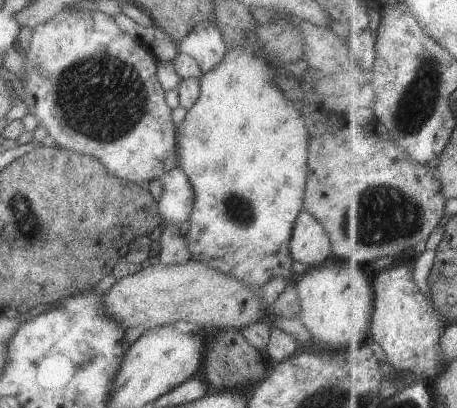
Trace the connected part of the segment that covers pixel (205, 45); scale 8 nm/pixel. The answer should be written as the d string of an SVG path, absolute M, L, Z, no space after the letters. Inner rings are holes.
M199 22L177 44L180 52L189 54L199 64L201 74L221 64L228 52L221 30L213 22Z

